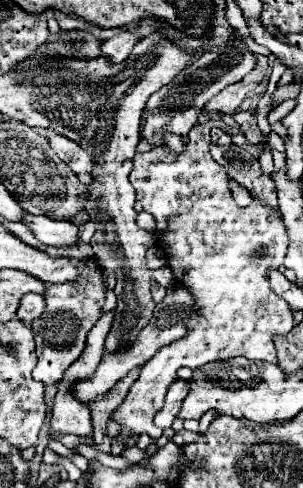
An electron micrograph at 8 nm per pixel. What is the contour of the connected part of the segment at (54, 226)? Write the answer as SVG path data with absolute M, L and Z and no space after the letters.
M30 213L22 215L22 223L34 233L34 237L44 243L44 245L52 245L52 247L66 247L72 245L80 233L78 233L78 225L70 223L70 221L54 221L50 217L36 217Z

